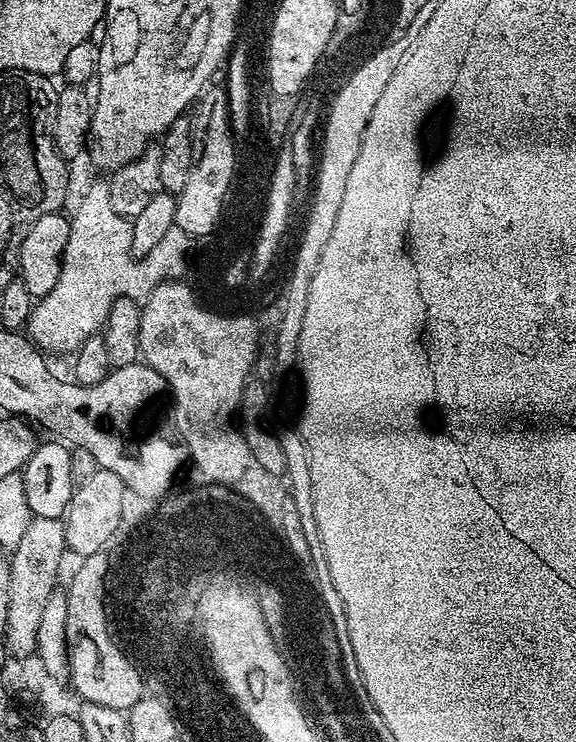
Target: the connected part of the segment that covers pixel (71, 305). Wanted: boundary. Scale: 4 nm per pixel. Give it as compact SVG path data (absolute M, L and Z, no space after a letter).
M92 184L88 193L80 200L76 213L71 213L72 229L66 242L62 270L58 274L58 282L54 282L54 290L50 294L39 297L35 301L32 313L28 315L26 325L27 335L33 344L45 353L68 352L75 353L86 338L97 335L107 322L111 304L123 296L135 297L145 287L149 277L149 266L131 256L132 220L122 217L114 210L110 202L108 184Z

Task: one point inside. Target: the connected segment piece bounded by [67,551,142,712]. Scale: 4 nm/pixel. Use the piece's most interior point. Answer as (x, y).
(100, 672)

